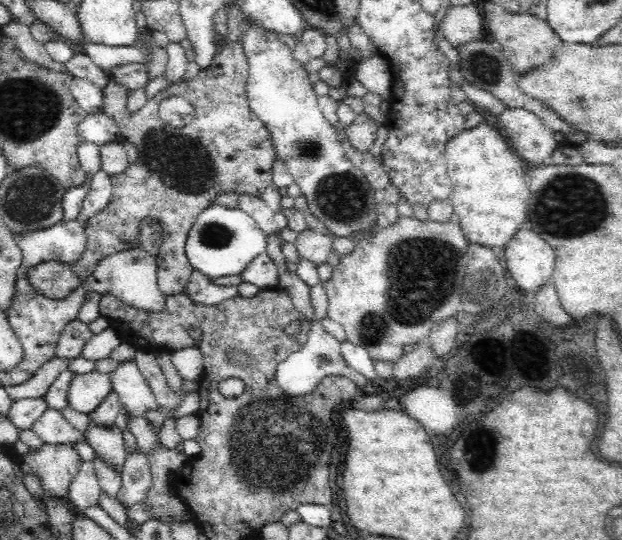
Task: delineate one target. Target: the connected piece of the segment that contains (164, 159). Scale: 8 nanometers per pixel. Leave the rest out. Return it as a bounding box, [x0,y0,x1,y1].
[28,41,276,300]

